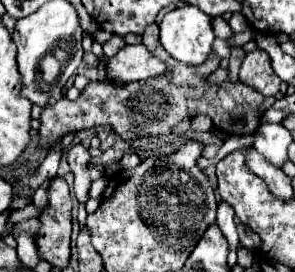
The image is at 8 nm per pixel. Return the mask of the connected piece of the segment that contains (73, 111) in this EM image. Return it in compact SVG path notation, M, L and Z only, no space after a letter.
M150 24L146 32L142 34L142 44L152 50L152 54L160 60L164 60L170 66L170 74L162 74L158 78L150 78L144 82L132 82L126 86L114 86L108 82L90 82L88 88L82 90L80 98L70 102L66 98L60 98L58 102L50 104L40 114L40 142L38 146L52 146L58 138L80 132L84 128L92 128L98 124L110 124L112 130L122 136L124 140L136 138L136 136L168 136L172 132L172 126L176 126L182 120L190 120L198 114L208 114L214 120L214 128L224 134L254 134L262 122L262 114L258 112L260 102L264 100L262 94L254 92L254 88L248 88L246 84L206 84L204 78L194 72L190 66L182 66L180 62L172 60L166 50L160 46L158 40L158 24Z

